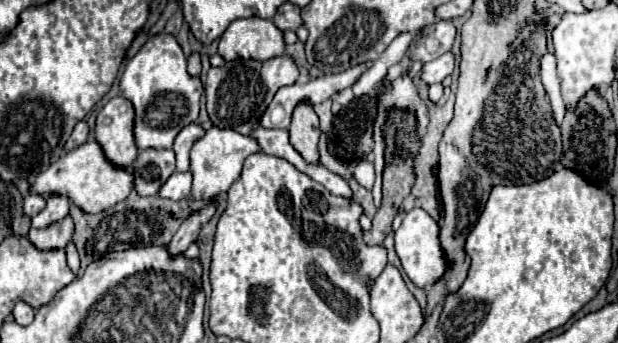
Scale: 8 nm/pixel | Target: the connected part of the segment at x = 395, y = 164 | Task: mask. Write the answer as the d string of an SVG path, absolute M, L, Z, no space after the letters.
M389 110L387 120L383 124L385 136L385 170L383 170L383 202L373 218L373 228L363 232L363 240L369 246L381 244L383 238L391 232L391 222L401 206L401 202L409 196L415 182L415 154L419 154L421 138L417 136L417 120L407 110Z

